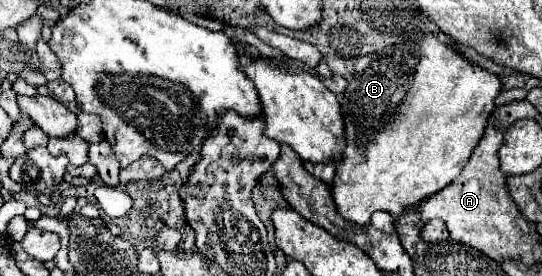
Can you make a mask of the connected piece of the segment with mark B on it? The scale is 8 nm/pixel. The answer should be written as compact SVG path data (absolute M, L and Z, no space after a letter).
M426 35L420 41L390 45L378 53L360 57L354 77L342 93L346 151L344 159L336 165L332 187L332 199L338 213L356 225L370 225L370 215L374 211L386 211L398 217L406 209L420 205L424 199L444 189L468 163L484 133L484 121L494 109L498 93L500 79L494 73L470 63L460 53L454 53L434 35Z

